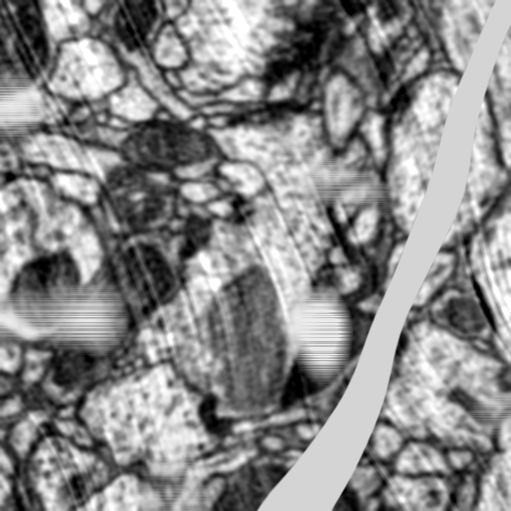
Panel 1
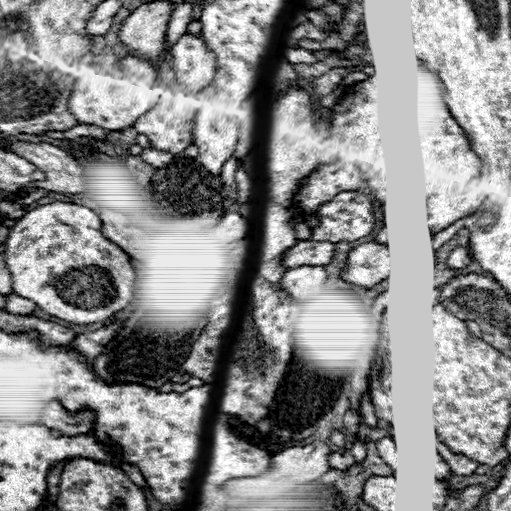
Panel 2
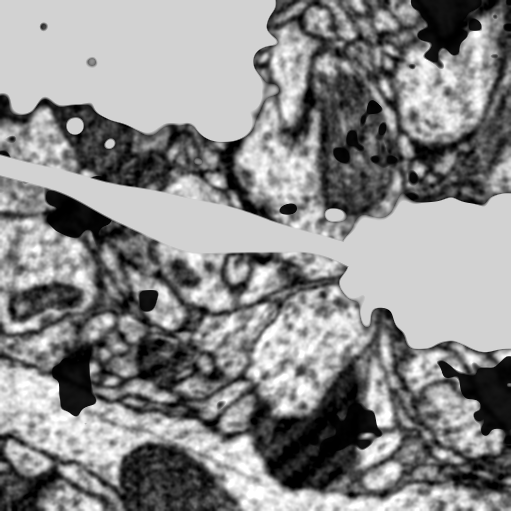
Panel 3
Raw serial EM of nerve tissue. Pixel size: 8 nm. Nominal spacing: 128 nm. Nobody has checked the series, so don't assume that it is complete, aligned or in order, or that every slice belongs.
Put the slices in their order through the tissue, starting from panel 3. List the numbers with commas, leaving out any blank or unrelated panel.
3, 2, 1

